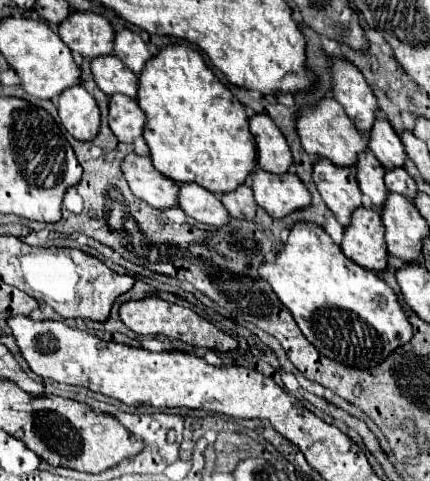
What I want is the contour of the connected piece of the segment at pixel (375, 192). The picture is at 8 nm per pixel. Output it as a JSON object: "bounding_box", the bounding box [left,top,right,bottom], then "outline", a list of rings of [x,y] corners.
{"bounding_box":[355,150,387,206],"outline":[[[367,150],[357,156],[355,162],[355,176],[361,186],[361,192],[367,194],[375,206],[383,206],[387,198],[387,188],[383,184],[383,166],[379,166],[379,160]]]}

